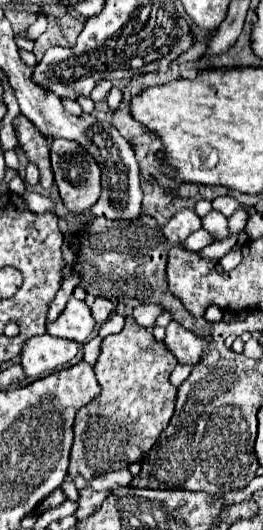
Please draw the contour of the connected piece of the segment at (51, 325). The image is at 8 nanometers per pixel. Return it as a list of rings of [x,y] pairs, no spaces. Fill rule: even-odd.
[[[70,298],[66,308],[62,310],[62,314],[54,322],[48,322],[46,332],[52,334],[52,336],[58,336],[58,338],[76,340],[76,342],[82,344],[90,336],[94,324],[96,322],[90,314],[88,304],[84,300]]]

